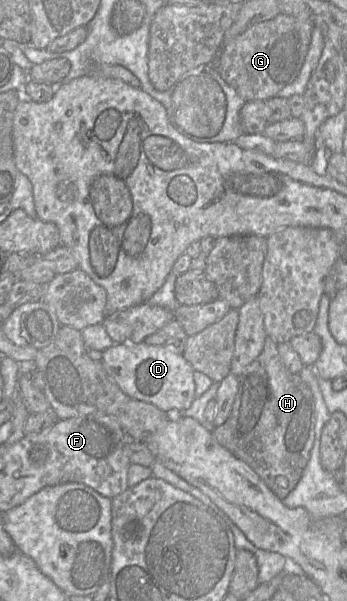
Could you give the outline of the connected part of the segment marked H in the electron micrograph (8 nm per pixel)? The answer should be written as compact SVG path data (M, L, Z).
M270 336L265 338L264 346L259 356L247 365L240 375L237 376L238 389L232 405L231 412L227 420L220 426L212 427L212 434L216 441L231 452L236 458L247 464L267 485L267 487L281 500L283 500L297 485L304 468L306 467L310 458L310 452L314 444L315 439L315 423L316 423L316 411L315 401L312 391L309 385L301 378L298 373L291 373L288 371L280 360L278 349L278 343Z

